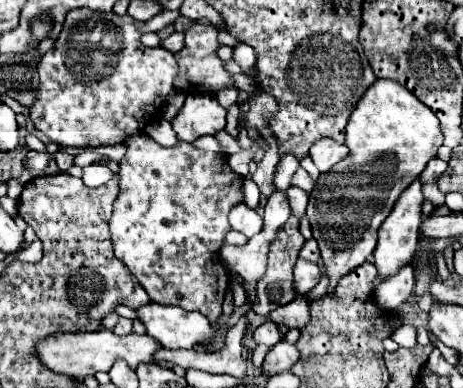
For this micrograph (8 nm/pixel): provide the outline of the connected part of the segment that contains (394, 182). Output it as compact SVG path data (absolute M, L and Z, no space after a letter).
M377 79L373 87L369 87L365 95L359 99L353 115L349 117L345 145L349 147L349 155L337 165L333 165L327 173L319 175L313 191L309 193L309 207L307 207L307 219L313 227L313 237L319 243L321 259L329 275L327 293L333 293L337 281L343 275L347 275L349 271L353 271L355 267L359 267L369 259L369 255L377 245L379 225L391 213L399 195L415 179L419 179L429 159L437 157L437 149L443 145L443 135L433 111L429 111L429 107L425 107L413 93L409 93L407 87L395 81Z

